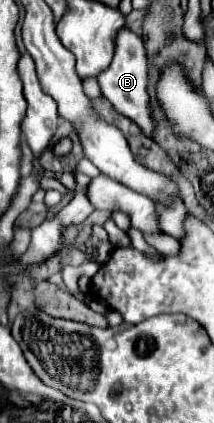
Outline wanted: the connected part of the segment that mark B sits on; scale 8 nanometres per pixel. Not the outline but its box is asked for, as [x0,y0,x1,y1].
[98,29,154,139]

